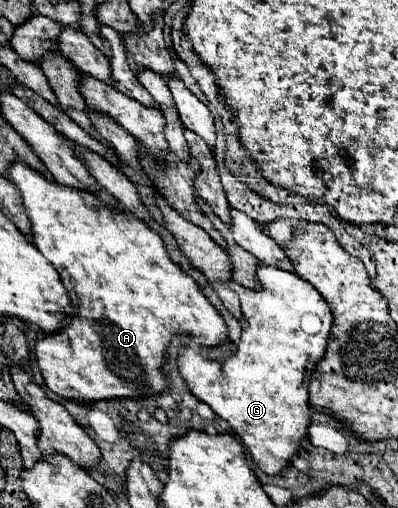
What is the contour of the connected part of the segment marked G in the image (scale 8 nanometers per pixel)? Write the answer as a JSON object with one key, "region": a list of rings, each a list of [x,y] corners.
{"region":[[[259,266],[257,278],[263,284],[261,292],[239,286],[237,282],[229,282],[229,288],[235,290],[241,298],[243,312],[243,334],[239,348],[225,362],[209,362],[197,356],[189,348],[181,348],[179,356],[179,372],[187,382],[189,390],[205,402],[219,418],[229,422],[229,426],[237,432],[243,446],[249,450],[253,462],[269,476],[281,476],[285,468],[291,464],[291,458],[301,450],[303,440],[309,436],[307,428],[311,426],[311,408],[305,370],[315,368],[327,348],[329,330],[333,324],[331,306],[323,300],[323,296],[303,278],[293,272],[285,272],[273,266]]]}

